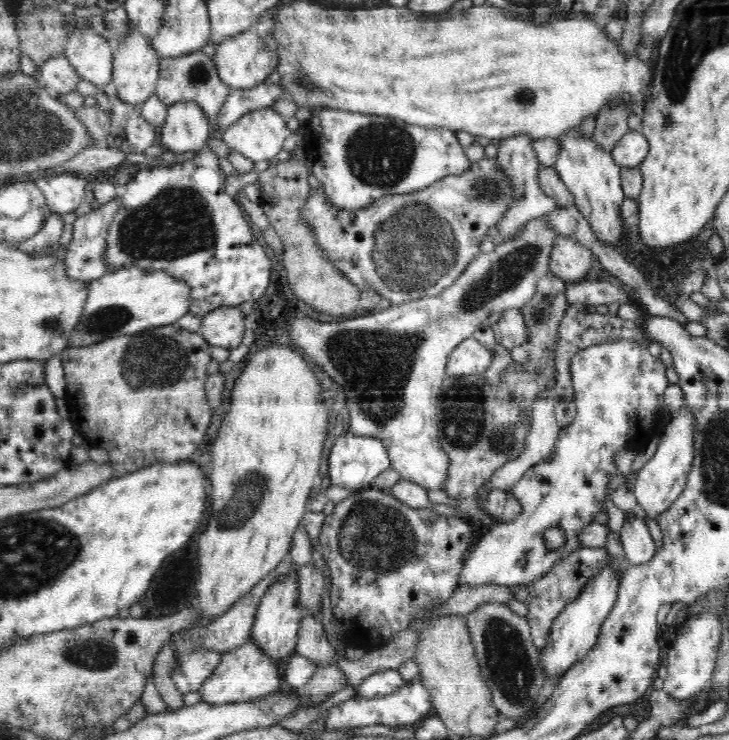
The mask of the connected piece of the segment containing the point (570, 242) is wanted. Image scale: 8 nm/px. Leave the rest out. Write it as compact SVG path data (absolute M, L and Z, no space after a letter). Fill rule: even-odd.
M558 235L550 257L549 273L564 281L580 280L588 272L596 272L592 254L574 238Z

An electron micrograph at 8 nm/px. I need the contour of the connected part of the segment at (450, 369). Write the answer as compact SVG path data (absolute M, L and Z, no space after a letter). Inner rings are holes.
M472 336L462 341L450 353L445 374L448 376L464 376L482 373L492 364L492 358L492 351Z

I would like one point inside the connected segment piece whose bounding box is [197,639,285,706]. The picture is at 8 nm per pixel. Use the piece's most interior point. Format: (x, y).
(245, 673)

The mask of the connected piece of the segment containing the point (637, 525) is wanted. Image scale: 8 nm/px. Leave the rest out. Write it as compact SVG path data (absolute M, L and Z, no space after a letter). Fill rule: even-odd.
M633 513L627 514L619 533L625 552L626 565L648 562L656 552L654 540L645 520Z

